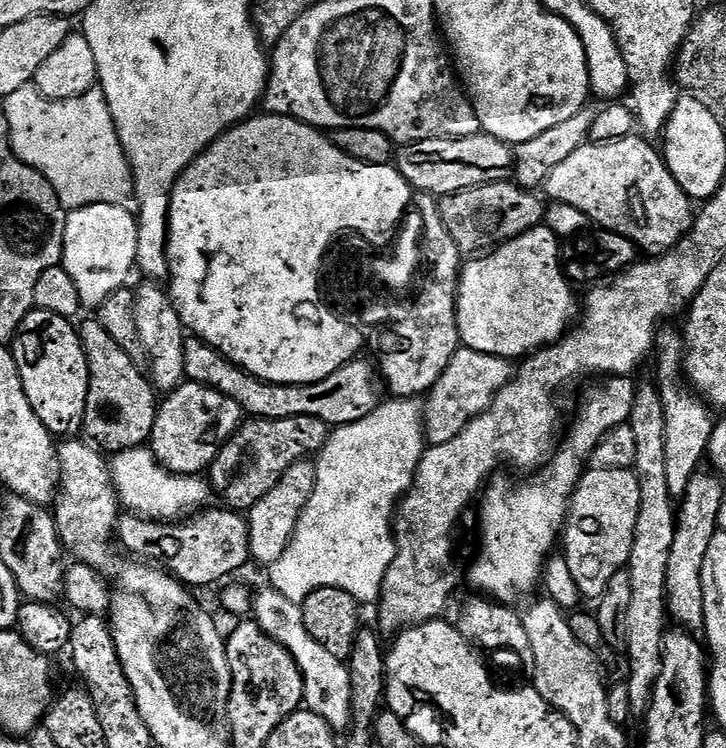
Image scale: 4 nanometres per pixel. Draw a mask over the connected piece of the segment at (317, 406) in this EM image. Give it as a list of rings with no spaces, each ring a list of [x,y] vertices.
[[[189,335],[184,341],[184,374],[191,383],[218,390],[218,394],[226,394],[226,398],[234,398],[234,402],[238,402],[245,414],[257,420],[305,416],[318,418],[329,426],[339,426],[358,422],[358,418],[366,418],[366,414],[370,414],[382,403],[377,369],[373,365],[371,368],[364,358],[351,360],[334,374],[313,384],[267,384],[266,381],[243,372],[221,352],[211,348],[205,340]]]

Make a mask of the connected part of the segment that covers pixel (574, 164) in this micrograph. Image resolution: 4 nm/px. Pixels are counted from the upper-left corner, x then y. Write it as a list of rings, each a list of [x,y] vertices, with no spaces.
[[[633,134],[609,144],[582,145],[554,169],[543,191],[548,192],[549,201],[576,207],[593,225],[601,224],[601,229],[622,234],[637,249],[663,254],[691,231],[694,204],[664,165],[663,155],[657,149],[655,152],[647,139],[638,137]]]

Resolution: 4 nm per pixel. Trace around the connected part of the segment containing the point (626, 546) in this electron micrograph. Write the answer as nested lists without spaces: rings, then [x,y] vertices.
[[[595,467],[585,471],[576,493],[568,501],[568,518],[562,529],[562,555],[566,558],[566,566],[570,566],[571,577],[578,582],[581,597],[603,596],[606,586],[610,586],[610,578],[627,569],[630,550],[634,546],[634,526],[638,526],[638,506],[642,506],[642,488],[638,486],[638,478],[632,468]]]

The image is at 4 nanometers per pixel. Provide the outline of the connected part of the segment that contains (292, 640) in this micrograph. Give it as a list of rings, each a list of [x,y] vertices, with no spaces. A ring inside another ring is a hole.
[[[271,586],[265,588],[265,592],[260,592],[257,596],[255,593],[254,596],[254,623],[292,657],[297,670],[304,675],[303,707],[326,718],[332,729],[347,729],[352,722],[350,674],[347,663],[334,658],[334,654],[328,653],[322,646],[318,646],[318,642],[314,642],[314,638],[310,638],[310,630],[306,630],[301,605],[295,604]]]

